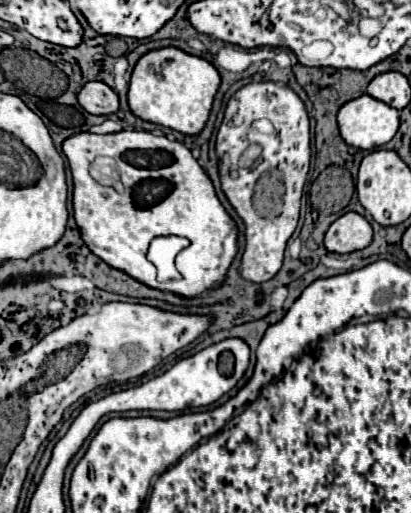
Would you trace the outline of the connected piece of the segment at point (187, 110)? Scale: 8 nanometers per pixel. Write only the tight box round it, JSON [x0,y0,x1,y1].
[129,48,219,136]

